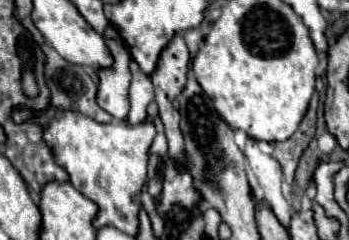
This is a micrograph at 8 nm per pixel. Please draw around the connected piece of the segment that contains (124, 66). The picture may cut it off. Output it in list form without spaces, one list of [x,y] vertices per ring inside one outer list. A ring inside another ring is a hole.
[[[106,38],[104,42],[108,44],[108,50],[112,54],[112,66],[108,68],[98,68],[98,92],[96,92],[96,102],[102,110],[106,110],[112,118],[124,120],[130,110],[130,100],[128,100],[128,88],[132,80],[130,72],[130,52],[126,44],[120,38]]]

